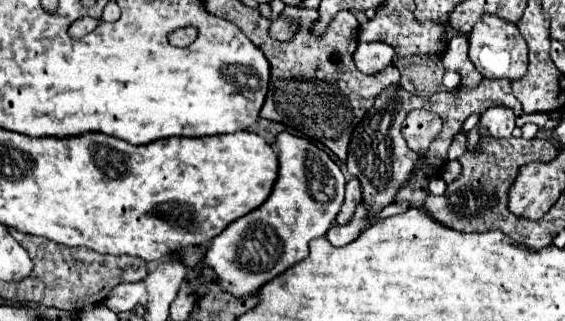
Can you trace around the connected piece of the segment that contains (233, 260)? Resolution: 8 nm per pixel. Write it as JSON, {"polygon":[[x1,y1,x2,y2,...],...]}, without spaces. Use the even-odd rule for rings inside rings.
{"polygon":[[286,131,276,135,274,147,278,153,278,179,268,201,230,223,206,249,204,265,216,271,222,291,234,297,254,295,260,285,306,259,310,239,324,237,344,201,344,175,326,151]]}

